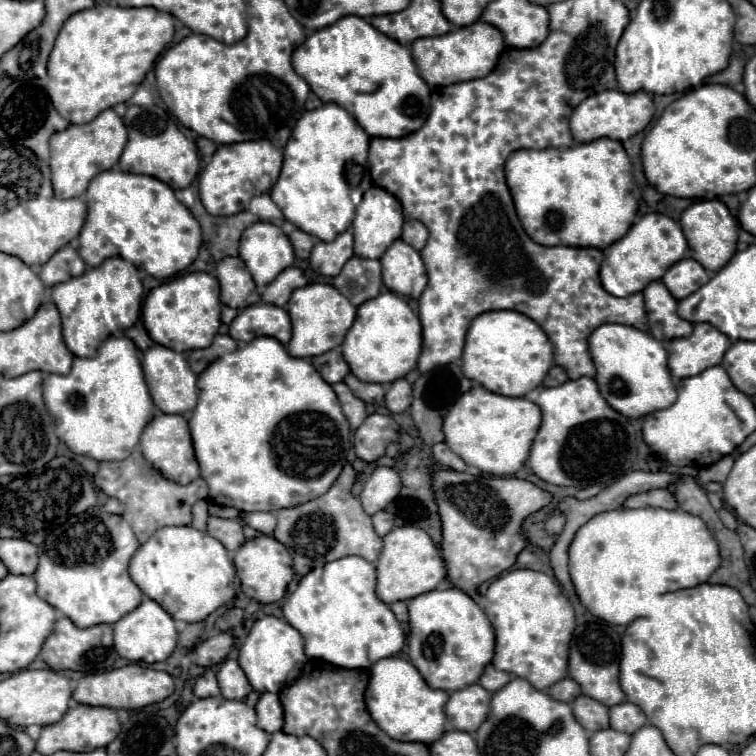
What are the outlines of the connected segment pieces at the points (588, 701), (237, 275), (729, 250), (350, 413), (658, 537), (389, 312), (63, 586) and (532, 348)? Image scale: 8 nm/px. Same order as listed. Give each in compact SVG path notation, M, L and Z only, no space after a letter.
M579 696L573 702L573 714L577 718L577 722L589 730L589 732L597 732L609 726L609 708L603 706L601 702L595 702L593 698L587 696Z
M223 258L217 264L217 280L221 284L221 302L231 308L243 310L261 300L257 286L241 258Z
M699 200L693 202L683 214L681 214L681 228L687 238L691 258L695 258L705 270L719 272L735 254L737 244L737 220L729 214L727 206L721 200Z
M343 382L333 384L333 390L335 390L335 394L337 394L339 402L341 402L341 408L343 408L345 418L347 418L349 424L351 424L351 430L357 430L357 428L363 424L365 416L367 416L367 406L365 406L365 402L359 400L359 398L355 398L355 396L351 394L351 390L347 388L347 384L343 384Z
M619 508L603 512L583 524L569 546L569 573L581 604L593 616L617 626L627 626L635 618L643 616L645 604L653 596L707 582L719 562L719 546L711 538L705 522L683 510L669 512L661 508Z
M384 291L357 308L357 318L343 340L343 358L361 382L389 384L409 374L421 354L421 322L403 296Z
M95 508L71 516L47 536L39 552L39 568L35 572L37 594L79 628L115 624L143 600L143 592L127 572L127 564L137 548L139 542L121 516Z
M493 310L493 312L479 314L479 318L471 322L467 338L465 338L461 368L463 368L463 374L467 374L467 378L479 382L483 388L501 396L523 398L527 392L541 386L551 366L553 366L553 346L547 334L541 330L541 326L533 322L531 318L527 318L525 314L519 314L513 310Z

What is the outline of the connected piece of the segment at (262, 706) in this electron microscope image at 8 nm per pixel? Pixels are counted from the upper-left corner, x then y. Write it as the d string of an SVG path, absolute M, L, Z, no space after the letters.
M261 694L257 706L257 726L269 734L279 732L283 728L283 706L277 694Z

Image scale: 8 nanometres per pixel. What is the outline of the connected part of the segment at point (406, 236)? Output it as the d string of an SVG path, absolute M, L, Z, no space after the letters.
M407 220L403 226L401 240L407 242L409 246L413 246L415 250L421 250L427 242L427 228L419 220Z

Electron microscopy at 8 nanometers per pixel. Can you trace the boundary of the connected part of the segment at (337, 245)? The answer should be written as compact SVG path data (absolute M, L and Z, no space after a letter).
M343 232L333 242L317 242L311 250L311 268L323 276L337 276L353 256L353 234Z

